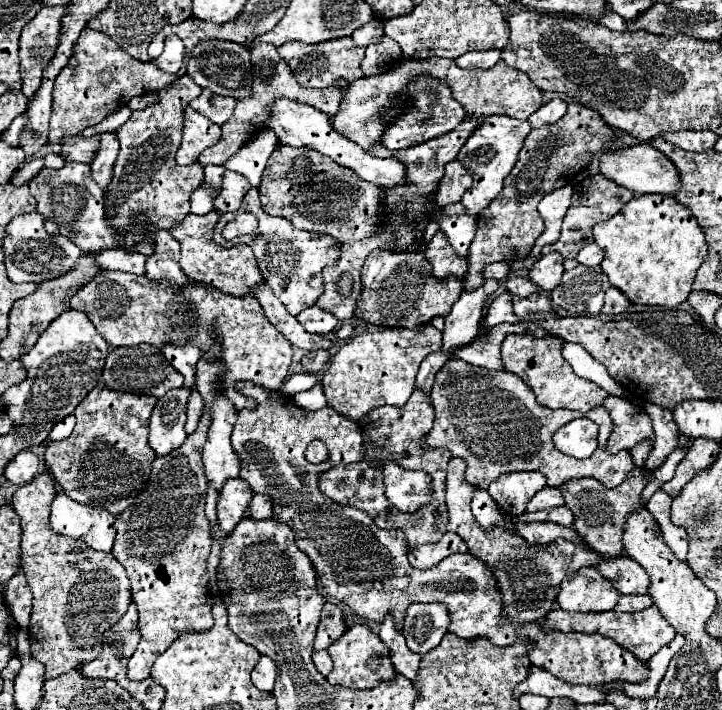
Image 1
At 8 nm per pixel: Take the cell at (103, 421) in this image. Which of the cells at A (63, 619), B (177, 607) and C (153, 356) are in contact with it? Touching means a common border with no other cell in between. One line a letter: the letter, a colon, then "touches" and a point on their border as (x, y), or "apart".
A: touches (54, 478)
B: touches (142, 489)
C: touches (127, 392)

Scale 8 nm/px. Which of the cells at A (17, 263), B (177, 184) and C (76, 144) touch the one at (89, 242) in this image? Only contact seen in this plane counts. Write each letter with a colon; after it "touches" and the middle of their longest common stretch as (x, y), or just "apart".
A: touches (59, 233)
B: touches (108, 219)
C: touches (78, 161)

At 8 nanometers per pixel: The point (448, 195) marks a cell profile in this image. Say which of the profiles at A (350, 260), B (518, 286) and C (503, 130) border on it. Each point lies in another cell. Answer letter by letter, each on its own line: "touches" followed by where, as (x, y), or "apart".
A: touches (441, 178)
B: apart
C: touches (470, 176)

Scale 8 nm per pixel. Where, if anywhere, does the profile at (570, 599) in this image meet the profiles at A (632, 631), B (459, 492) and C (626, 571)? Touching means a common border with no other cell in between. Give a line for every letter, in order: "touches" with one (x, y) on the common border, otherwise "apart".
A: touches (583, 611)
B: touches (565, 576)
C: touches (608, 580)

